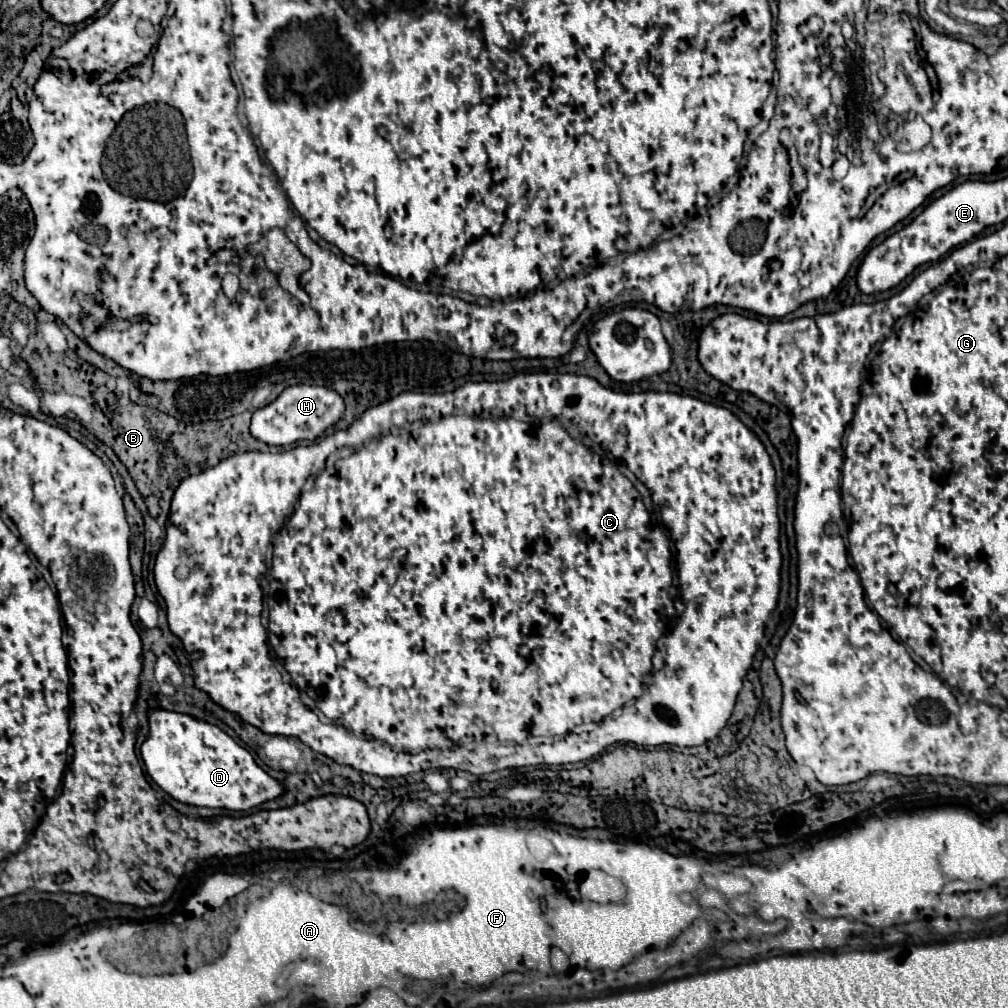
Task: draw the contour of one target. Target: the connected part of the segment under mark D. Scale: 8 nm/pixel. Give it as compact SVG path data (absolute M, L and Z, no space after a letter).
M162 708L150 710L150 736L142 744L142 758L148 774L164 792L192 806L244 812L284 792L284 786L270 778L254 762L250 752L238 746L226 732L188 714Z

